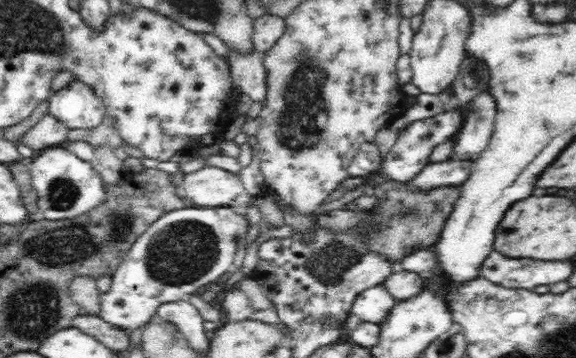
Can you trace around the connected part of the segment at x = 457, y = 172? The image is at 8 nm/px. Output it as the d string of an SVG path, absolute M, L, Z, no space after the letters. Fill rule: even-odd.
M442 161L429 163L406 183L411 192L429 192L432 189L460 187L471 173L472 162Z

